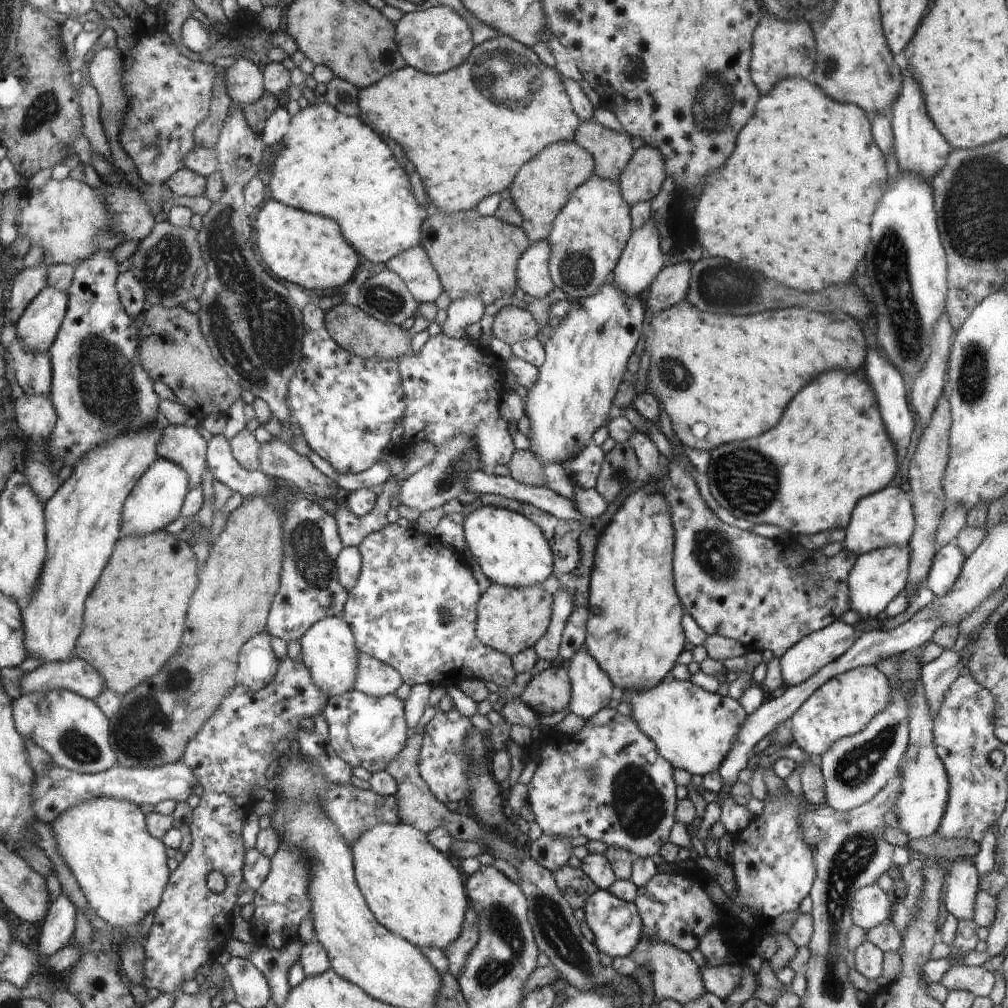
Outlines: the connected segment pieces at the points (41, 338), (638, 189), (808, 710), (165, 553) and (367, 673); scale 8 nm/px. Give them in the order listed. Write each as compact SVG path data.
M48 285L28 307L24 316L17 322L19 337L23 345L31 351L42 351L52 358L51 350L60 334L69 311L69 294Z
M643 145L642 148L633 154L632 160L625 166L624 173L618 180L621 194L625 201L629 204L630 210L634 205L641 202L648 202L660 192L664 180L666 180L666 172L664 172L664 156L656 147Z
M876 665L858 667L831 676L817 688L789 720L792 742L806 752L822 756L841 738L861 732L866 725L890 704L890 684Z
M162 529L144 537L124 537L118 541L114 558L106 570L106 576L96 586L88 602L86 630L79 638L76 656L90 662L107 680L110 690L125 696L140 686L144 680L156 676L168 658L178 650L184 632L186 612L192 593L200 582L202 565L198 566L198 554L194 554L194 544L177 538L176 534Z
M360 654L357 674L354 690L373 697L395 694L404 684L399 671L370 655Z

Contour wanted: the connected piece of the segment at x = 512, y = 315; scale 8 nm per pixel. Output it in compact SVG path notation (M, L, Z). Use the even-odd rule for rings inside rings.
M507 305L496 313L491 330L494 337L512 346L533 339L541 328L530 311Z

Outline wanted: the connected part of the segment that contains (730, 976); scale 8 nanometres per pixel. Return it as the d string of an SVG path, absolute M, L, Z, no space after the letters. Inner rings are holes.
M726 964L723 967L699 967L702 970L705 990L717 995L723 1001L733 992L742 975L740 964Z

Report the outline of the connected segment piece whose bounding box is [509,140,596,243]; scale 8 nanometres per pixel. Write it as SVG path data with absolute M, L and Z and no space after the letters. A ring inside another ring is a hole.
M576 140L547 146L537 157L520 167L509 186L511 199L523 216L521 227L531 243L547 239L553 230L553 222L564 209L570 195L583 182L589 180L596 169L596 160L590 151L576 144Z

